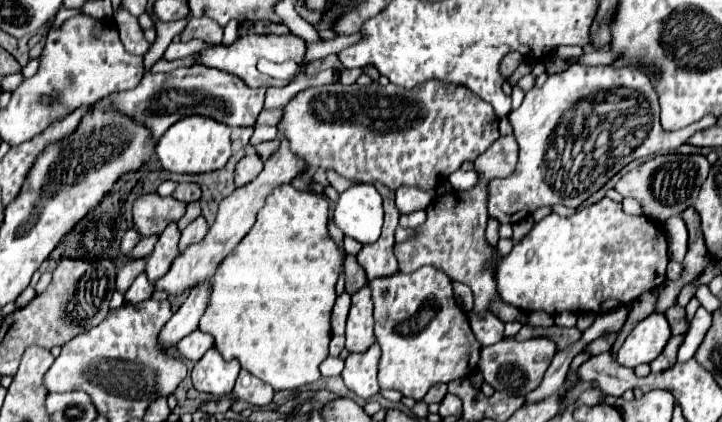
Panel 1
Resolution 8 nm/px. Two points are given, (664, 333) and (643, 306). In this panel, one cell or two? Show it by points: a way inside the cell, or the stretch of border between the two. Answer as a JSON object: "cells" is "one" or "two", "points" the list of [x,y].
{"cells":"two","points":[[617,359],[618,350],[624,344],[628,334],[646,316],[650,316],[655,311]]}

